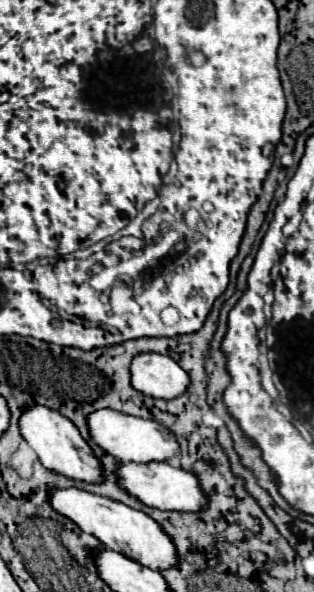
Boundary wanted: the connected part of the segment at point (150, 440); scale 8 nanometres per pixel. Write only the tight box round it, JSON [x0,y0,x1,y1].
[88,410,180,464]

